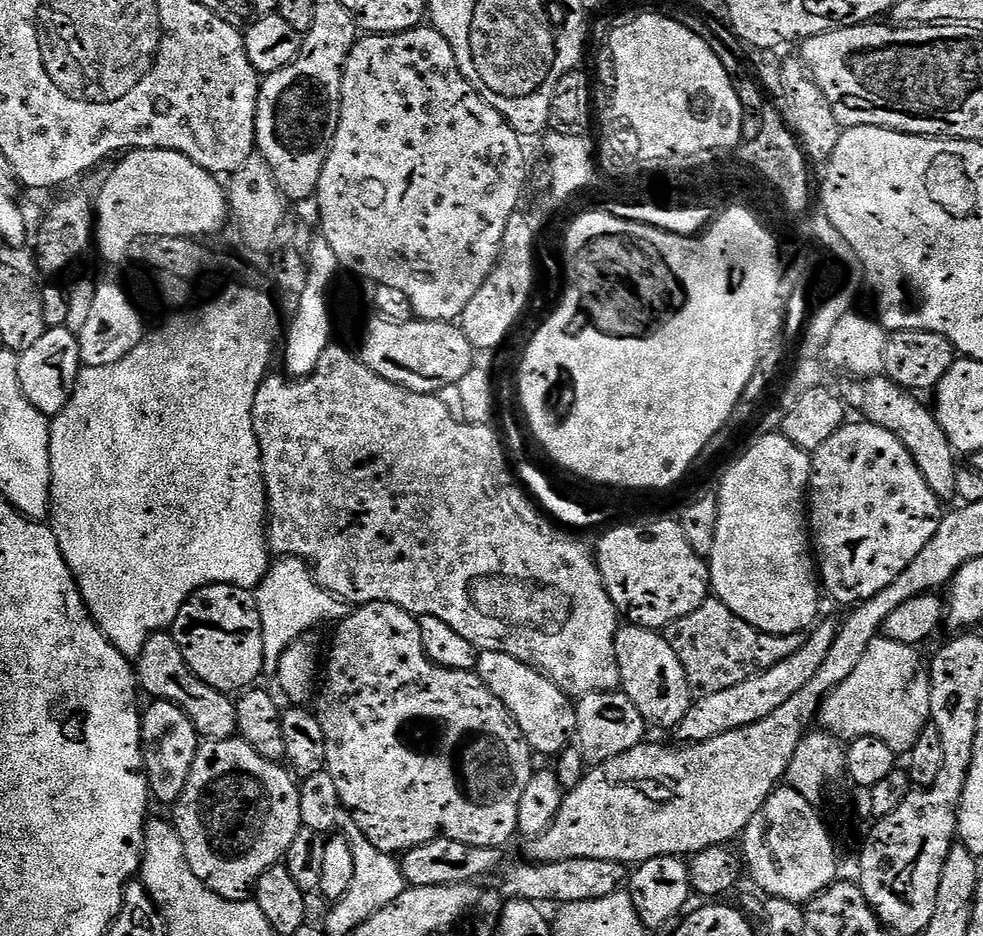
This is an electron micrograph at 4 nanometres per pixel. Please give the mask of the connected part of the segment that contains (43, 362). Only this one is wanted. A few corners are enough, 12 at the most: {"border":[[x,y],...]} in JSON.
{"border":[[47,332],[19,353],[22,394],[54,417],[82,367],[77,333]]}

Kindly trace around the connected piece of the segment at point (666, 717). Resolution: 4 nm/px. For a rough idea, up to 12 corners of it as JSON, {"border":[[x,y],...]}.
{"border":[[616,629],[620,688],[674,730],[694,697],[659,631]]}

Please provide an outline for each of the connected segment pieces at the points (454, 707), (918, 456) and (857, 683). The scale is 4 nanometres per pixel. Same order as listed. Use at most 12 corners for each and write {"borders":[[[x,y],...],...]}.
{"borders":[[[359,605],[314,700],[389,854],[518,832],[534,753],[417,617]],[[881,374],[846,400],[894,434],[941,501],[956,496],[956,453],[919,395]],[[883,634],[820,704],[844,742],[911,752],[930,720],[919,651]]]}

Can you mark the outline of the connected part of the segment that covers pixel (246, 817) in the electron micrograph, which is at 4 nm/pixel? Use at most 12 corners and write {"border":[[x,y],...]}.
{"border":[[204,740],[170,816],[190,870],[247,900],[301,830],[300,784]]}

